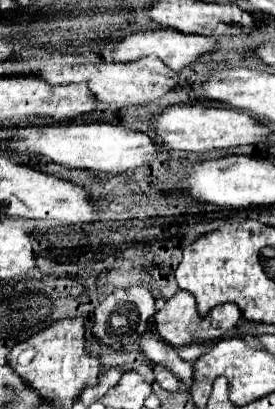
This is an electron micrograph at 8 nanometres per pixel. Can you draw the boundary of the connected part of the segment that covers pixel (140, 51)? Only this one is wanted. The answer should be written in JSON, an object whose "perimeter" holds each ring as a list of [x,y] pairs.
{"perimeter":[[[155,29],[155,31],[137,31],[119,41],[107,41],[105,49],[113,57],[113,61],[131,61],[131,59],[139,59],[143,55],[145,57],[157,55],[165,65],[169,65],[169,69],[179,71],[179,69],[187,67],[191,61],[195,61],[199,55],[213,51],[215,39],[207,37],[207,35],[197,35],[197,33],[183,33],[177,29]]]}

